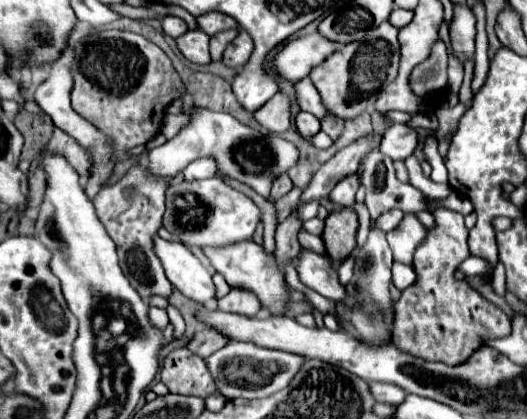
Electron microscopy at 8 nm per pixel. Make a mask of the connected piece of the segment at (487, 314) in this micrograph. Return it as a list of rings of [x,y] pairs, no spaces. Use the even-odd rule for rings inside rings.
[[[439,208],[435,220],[437,228],[429,230],[425,244],[417,248],[413,258],[417,284],[407,288],[395,302],[395,328],[391,340],[399,348],[405,348],[405,352],[413,352],[413,356],[459,364],[461,352],[473,352],[487,338],[507,336],[511,332],[511,318],[493,302],[485,300],[465,280],[455,280],[453,276],[457,266],[469,256],[469,232],[463,224],[463,214]]]

